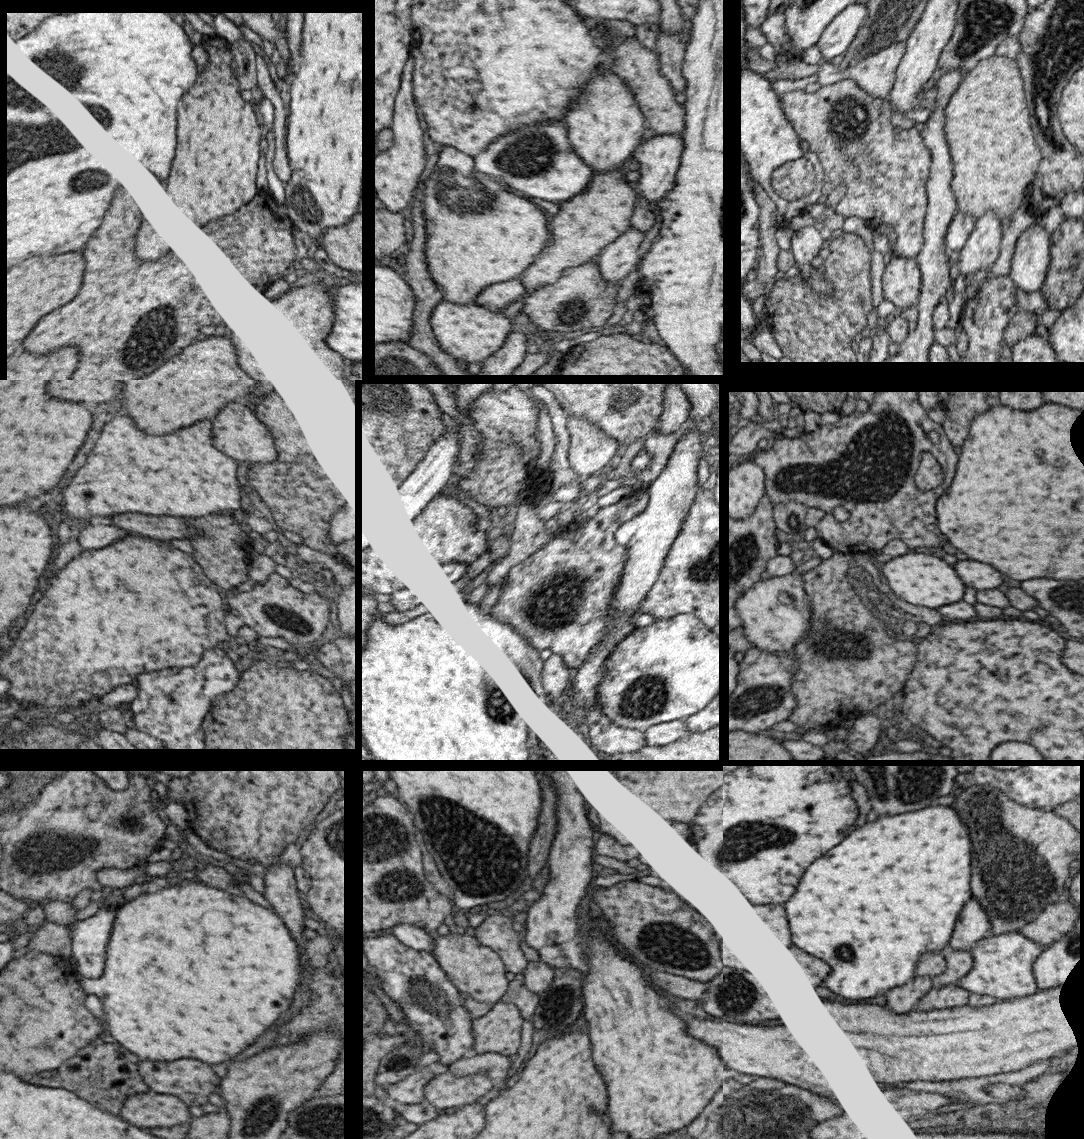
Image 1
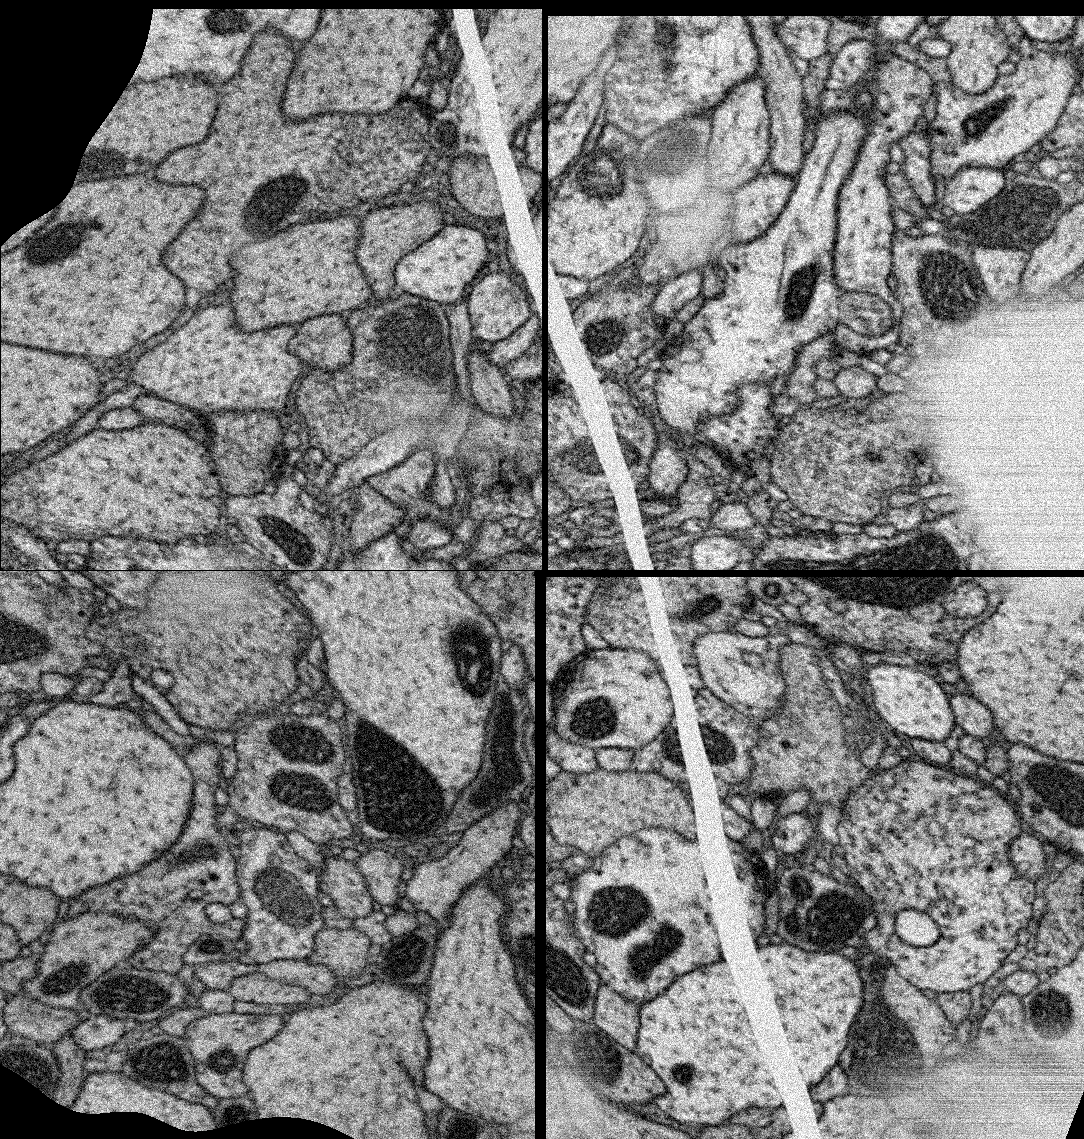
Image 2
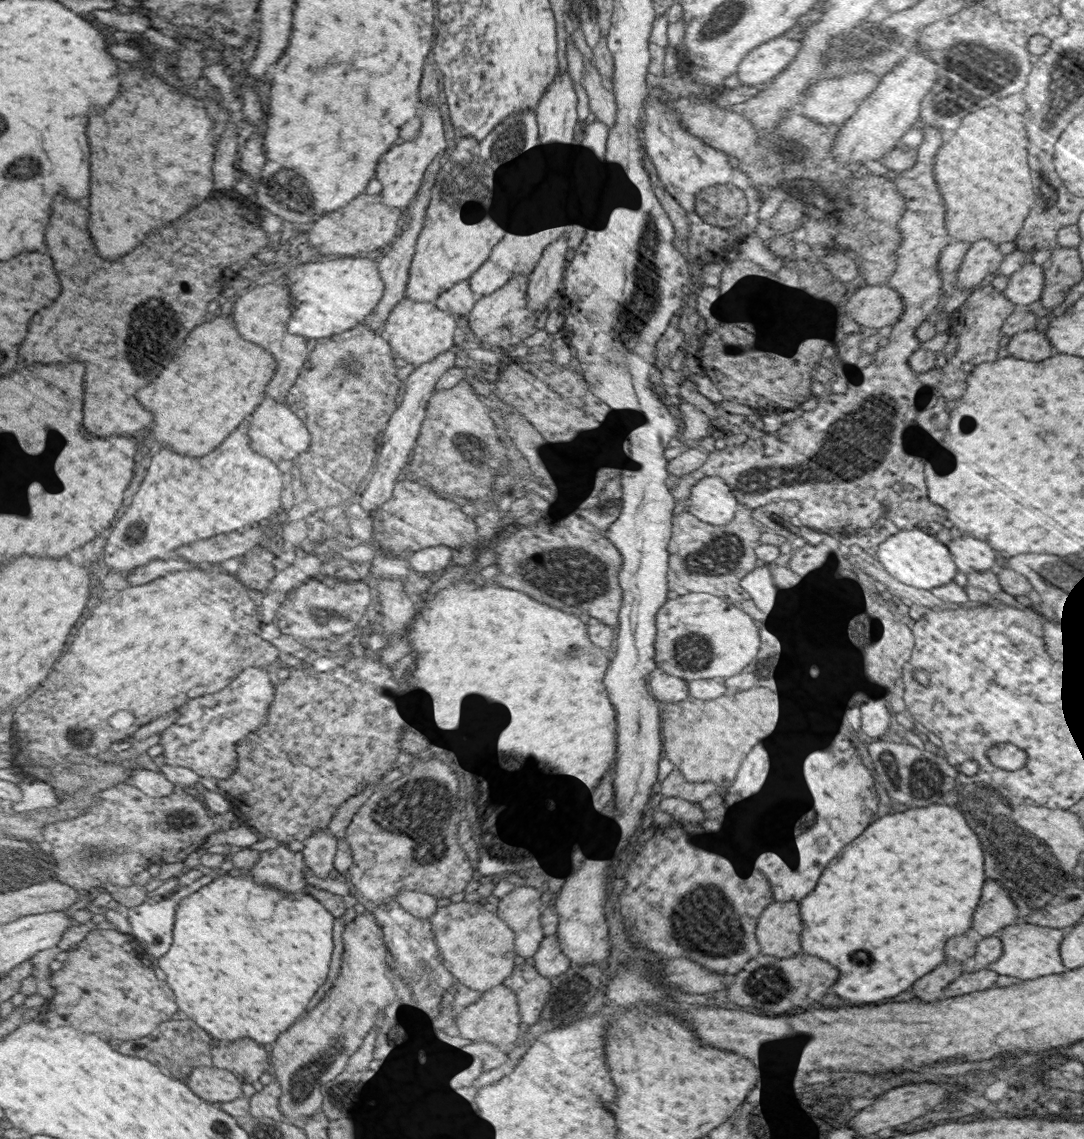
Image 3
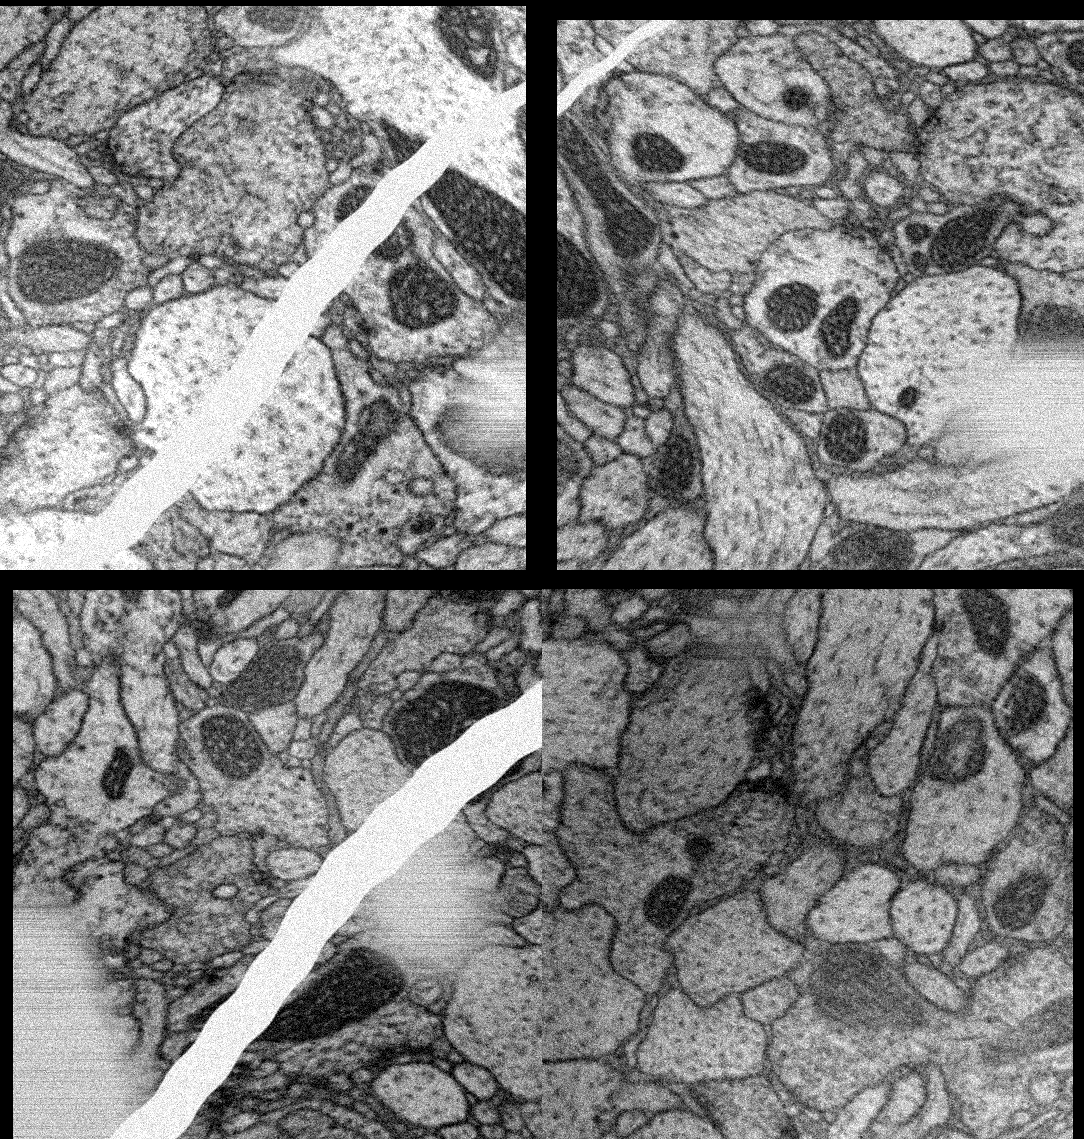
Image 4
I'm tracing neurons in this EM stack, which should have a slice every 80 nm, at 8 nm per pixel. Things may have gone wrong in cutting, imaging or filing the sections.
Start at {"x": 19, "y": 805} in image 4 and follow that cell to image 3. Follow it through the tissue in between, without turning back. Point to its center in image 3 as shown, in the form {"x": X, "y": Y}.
{"x": 548, "y": 273}

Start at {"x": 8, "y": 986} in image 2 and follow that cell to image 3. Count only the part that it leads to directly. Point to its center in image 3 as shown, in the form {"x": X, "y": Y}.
{"x": 267, "y": 1103}

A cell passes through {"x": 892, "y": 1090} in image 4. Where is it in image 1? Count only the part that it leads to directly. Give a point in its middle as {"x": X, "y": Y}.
{"x": 437, "y": 535}

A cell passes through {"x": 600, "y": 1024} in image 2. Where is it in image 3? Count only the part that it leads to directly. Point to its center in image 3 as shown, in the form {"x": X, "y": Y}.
{"x": 777, "y": 929}

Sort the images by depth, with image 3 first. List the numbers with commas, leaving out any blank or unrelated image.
3, 1, 2, 4

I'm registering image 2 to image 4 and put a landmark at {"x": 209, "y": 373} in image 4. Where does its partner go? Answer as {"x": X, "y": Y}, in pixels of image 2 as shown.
{"x": 82, "y": 779}

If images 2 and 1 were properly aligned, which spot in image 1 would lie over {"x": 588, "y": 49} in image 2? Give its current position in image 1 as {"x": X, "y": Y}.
{"x": 385, "y": 70}

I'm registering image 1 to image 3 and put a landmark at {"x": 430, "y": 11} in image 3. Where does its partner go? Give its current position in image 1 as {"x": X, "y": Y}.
{"x": 410, "y": 22}

